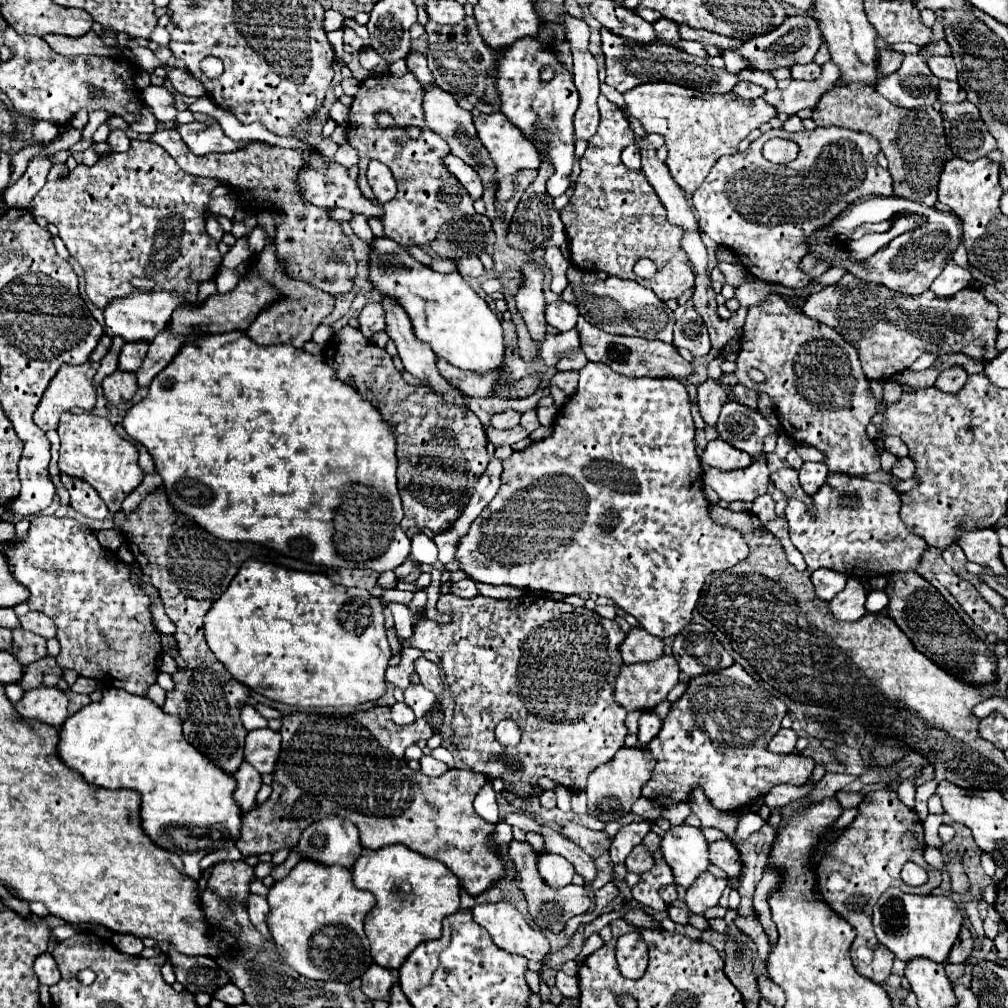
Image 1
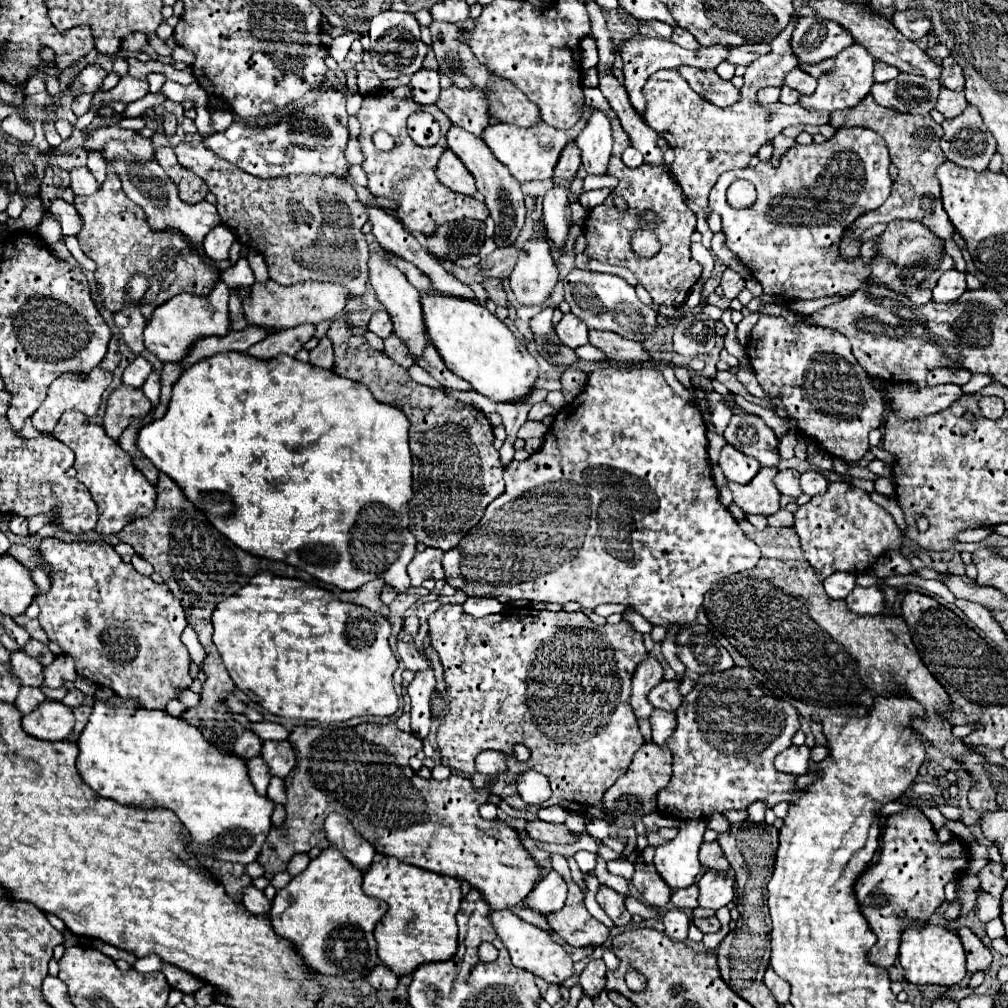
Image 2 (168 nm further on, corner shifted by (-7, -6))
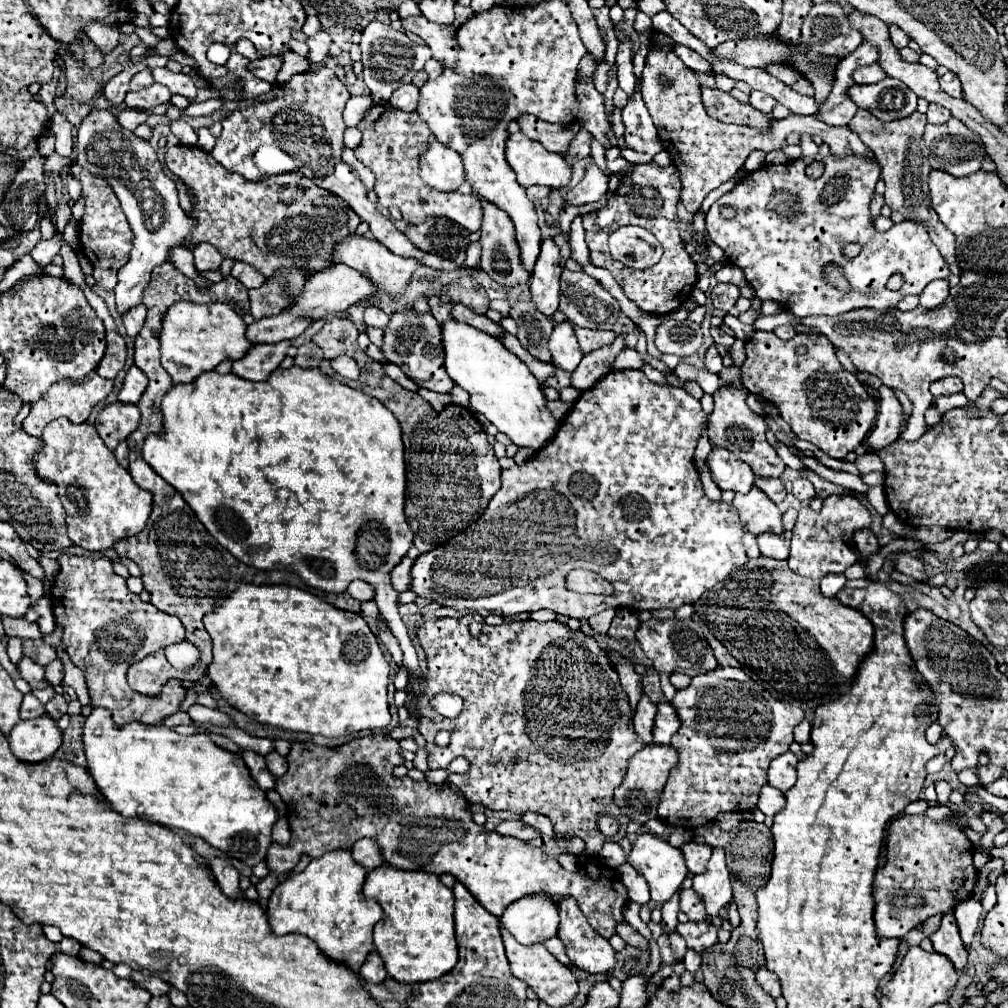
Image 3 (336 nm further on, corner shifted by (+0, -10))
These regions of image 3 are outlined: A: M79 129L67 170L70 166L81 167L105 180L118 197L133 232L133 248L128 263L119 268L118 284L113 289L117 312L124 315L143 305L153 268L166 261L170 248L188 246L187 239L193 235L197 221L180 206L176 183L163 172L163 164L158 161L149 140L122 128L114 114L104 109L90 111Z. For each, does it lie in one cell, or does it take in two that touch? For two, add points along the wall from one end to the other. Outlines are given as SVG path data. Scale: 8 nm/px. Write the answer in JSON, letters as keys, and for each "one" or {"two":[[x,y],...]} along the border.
{"A":"one"}

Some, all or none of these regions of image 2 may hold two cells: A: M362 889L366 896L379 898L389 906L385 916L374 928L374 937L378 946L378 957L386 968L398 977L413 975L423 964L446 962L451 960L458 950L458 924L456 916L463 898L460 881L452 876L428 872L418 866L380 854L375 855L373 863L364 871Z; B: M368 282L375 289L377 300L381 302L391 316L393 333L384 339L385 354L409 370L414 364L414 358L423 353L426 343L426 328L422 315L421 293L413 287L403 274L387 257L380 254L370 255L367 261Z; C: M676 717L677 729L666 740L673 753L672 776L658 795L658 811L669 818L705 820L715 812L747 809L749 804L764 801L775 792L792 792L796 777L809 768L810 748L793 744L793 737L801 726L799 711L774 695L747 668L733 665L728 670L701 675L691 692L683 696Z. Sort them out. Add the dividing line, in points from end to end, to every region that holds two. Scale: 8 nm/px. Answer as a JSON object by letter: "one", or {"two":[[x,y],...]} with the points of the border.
{"A":"one","B":{"two":[[393,333],[402,341],[413,358]]},"C":{"two":[[793,745],[783,749],[774,758],[773,764],[780,771],[792,774],[795,777]]}}

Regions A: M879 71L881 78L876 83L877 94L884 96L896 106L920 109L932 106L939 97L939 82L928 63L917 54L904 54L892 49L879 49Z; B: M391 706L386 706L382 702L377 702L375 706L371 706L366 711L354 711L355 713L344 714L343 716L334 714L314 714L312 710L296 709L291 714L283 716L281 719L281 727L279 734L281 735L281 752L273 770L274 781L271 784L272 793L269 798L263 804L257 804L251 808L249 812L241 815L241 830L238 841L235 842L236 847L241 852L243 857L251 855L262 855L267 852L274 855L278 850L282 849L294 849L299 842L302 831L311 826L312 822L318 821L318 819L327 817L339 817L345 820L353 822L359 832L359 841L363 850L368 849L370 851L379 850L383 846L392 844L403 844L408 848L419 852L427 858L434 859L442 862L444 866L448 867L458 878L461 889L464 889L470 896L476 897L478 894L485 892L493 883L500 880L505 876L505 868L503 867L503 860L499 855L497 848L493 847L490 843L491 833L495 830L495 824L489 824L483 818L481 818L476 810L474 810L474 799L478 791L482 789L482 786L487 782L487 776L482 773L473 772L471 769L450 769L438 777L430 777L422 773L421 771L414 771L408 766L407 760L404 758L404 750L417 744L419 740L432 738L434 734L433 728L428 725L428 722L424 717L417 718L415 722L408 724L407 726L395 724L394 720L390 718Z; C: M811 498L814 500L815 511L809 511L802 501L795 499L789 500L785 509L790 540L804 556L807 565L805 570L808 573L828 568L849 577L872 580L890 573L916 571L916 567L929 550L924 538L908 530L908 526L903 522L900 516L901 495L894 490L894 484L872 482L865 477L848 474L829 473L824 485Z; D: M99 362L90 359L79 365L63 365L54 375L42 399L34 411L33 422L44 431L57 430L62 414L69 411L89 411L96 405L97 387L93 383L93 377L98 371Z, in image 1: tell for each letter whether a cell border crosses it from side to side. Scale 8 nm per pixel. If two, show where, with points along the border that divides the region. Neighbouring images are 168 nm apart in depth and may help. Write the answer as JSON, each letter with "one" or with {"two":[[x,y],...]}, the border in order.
{"A":{"two":[[906,54],[897,69],[891,73],[881,75]]},"B":"one","C":"one","D":"one"}

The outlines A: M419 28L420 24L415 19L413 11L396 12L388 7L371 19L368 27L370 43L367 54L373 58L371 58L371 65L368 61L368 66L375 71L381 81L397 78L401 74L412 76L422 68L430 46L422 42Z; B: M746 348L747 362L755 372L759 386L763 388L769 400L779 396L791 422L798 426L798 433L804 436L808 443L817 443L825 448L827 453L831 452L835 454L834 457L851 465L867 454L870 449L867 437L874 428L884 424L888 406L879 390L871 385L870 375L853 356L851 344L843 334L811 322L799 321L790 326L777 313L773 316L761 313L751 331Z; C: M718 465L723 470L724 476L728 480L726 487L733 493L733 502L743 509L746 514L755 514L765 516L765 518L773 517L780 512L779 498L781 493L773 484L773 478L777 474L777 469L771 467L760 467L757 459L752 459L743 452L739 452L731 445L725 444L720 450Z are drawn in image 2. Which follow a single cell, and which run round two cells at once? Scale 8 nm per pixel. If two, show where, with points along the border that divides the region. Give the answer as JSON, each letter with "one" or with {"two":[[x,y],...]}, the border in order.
{"A":"one","B":"one","C":{"two":[[760,467],[748,483],[728,481]]}}

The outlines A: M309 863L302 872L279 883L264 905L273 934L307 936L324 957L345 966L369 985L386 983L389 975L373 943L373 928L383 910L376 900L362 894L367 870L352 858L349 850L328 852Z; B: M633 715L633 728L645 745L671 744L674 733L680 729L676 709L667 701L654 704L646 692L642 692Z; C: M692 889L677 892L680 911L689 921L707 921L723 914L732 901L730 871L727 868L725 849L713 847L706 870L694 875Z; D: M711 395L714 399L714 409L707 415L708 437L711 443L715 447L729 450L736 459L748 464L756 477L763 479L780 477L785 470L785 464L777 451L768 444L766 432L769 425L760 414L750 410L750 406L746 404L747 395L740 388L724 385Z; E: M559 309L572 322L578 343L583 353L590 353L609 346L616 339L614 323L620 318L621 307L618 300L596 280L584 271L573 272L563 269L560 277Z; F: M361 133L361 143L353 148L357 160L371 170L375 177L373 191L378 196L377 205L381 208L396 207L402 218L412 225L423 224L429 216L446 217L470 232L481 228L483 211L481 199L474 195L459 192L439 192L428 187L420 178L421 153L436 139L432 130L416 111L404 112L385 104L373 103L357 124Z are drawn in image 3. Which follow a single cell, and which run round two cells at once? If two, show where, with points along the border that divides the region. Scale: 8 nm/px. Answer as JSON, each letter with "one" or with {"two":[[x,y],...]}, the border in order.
{"A":{"two":[[374,950],[359,967],[359,975]]},"B":{"two":[[657,706],[651,728],[653,742]]},"C":{"two":[[692,888],[702,903],[709,918]]},"D":"one","E":{"two":[[574,325],[602,328],[610,331]]},"F":"one"}

